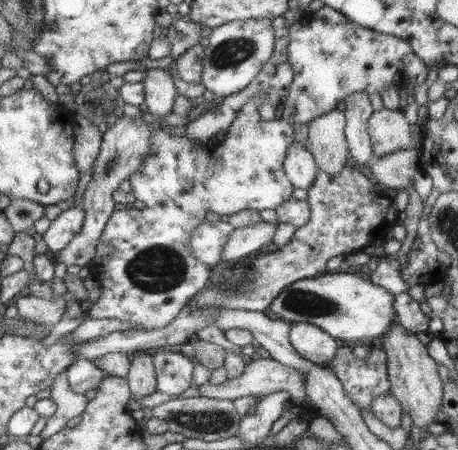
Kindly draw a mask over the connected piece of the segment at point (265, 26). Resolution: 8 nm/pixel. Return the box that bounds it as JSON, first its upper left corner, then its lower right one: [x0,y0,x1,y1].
[201,18,273,98]

